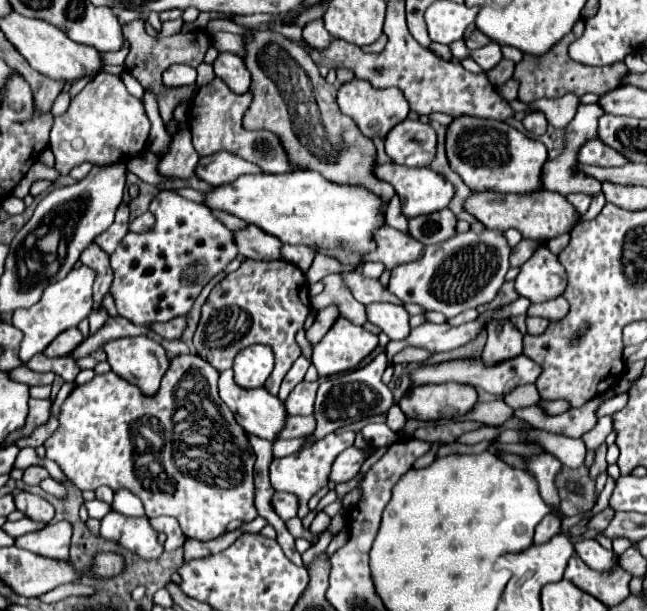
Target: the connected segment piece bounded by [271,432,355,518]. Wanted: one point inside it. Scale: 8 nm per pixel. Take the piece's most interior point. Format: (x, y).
(304, 473)

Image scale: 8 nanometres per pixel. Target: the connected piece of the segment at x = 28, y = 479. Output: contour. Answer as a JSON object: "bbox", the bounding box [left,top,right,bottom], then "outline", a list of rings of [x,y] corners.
{"bbox":[23,466,49,486],"outline":[[[29,466],[23,472],[23,484],[27,484],[27,486],[39,486],[39,482],[43,478],[49,478],[49,472],[43,466]]]}

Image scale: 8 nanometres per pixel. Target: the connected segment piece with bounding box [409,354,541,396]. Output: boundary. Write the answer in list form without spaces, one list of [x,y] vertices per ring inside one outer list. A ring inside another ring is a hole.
[[[519,354],[517,360],[503,360],[503,364],[483,364],[481,356],[477,356],[477,358],[457,358],[457,360],[447,360],[447,362],[441,362],[441,364],[417,366],[413,370],[413,380],[411,380],[409,388],[415,388],[419,384],[467,382],[467,384],[473,384],[475,388],[481,388],[481,390],[489,392],[489,394],[505,396],[519,384],[533,384],[539,374],[541,374],[541,368],[523,354]]]

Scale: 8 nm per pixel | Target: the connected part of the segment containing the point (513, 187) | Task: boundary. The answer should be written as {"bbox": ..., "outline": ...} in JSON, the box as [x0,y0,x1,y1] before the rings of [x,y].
{"bbox":[447,116,547,194],"outline":[[[459,116],[447,130],[447,158],[451,168],[463,178],[473,192],[501,192],[501,194],[531,194],[543,188],[543,164],[547,162],[547,148],[539,140],[531,140],[519,130],[499,120]]]}

